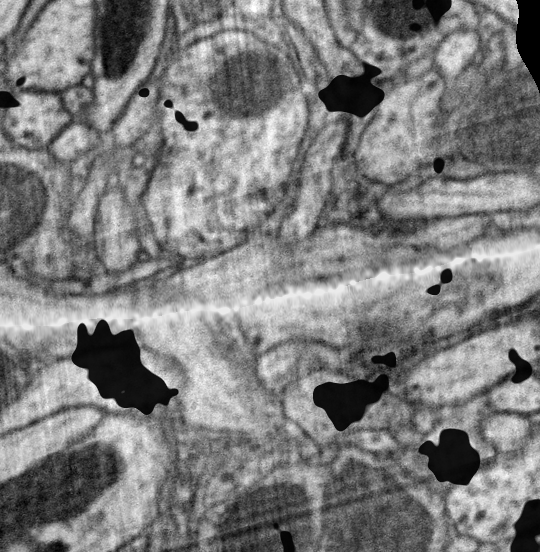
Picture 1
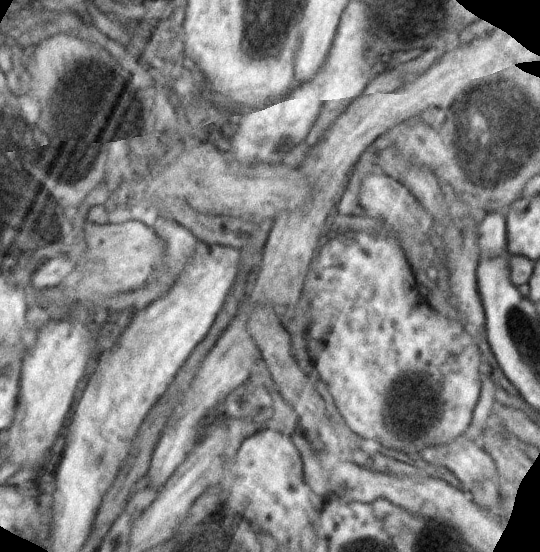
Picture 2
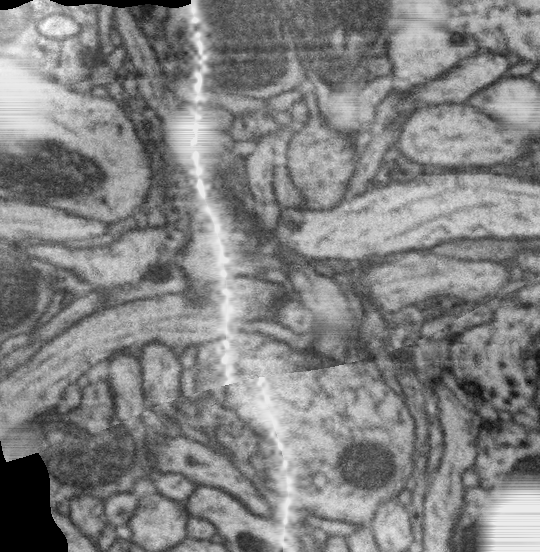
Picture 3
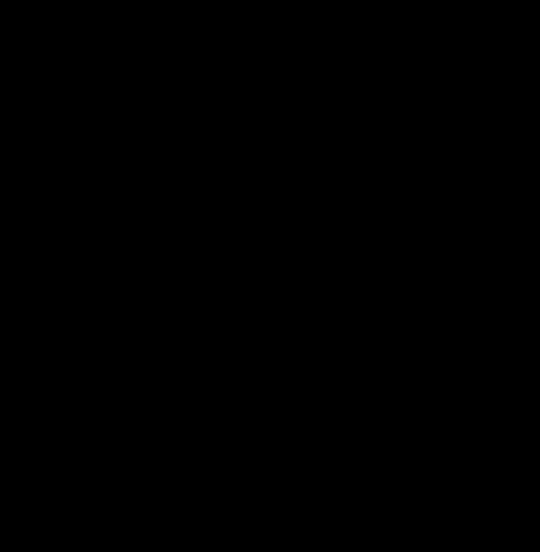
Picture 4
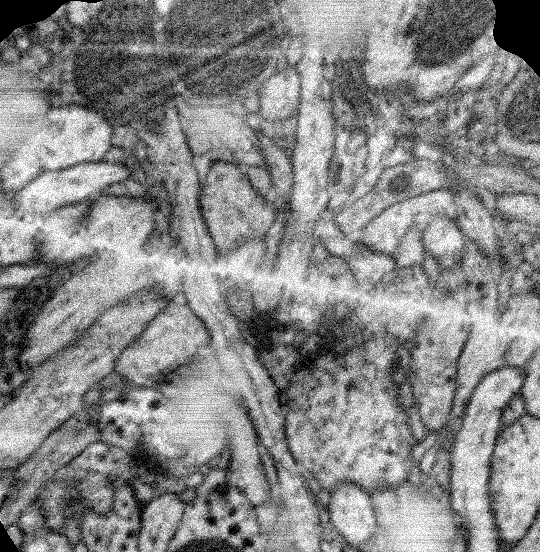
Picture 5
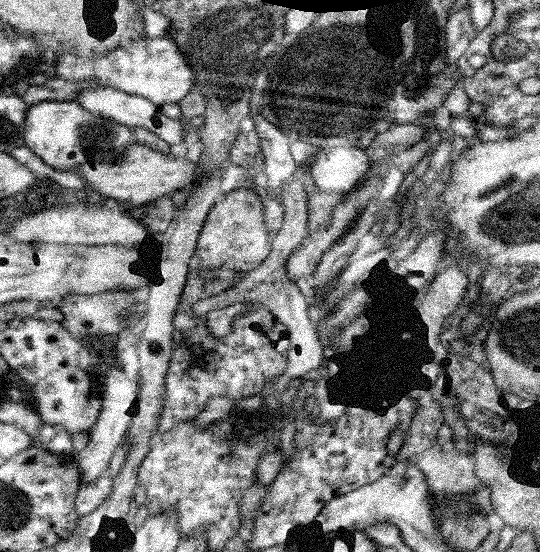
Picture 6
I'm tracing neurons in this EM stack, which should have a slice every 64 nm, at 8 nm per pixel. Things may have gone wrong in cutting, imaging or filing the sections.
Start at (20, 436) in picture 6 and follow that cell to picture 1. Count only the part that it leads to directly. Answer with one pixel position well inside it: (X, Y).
(455, 51)

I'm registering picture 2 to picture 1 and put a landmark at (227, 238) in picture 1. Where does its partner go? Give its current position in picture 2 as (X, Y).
(314, 285)

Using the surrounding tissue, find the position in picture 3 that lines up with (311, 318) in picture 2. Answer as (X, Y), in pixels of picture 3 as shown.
(302, 348)

